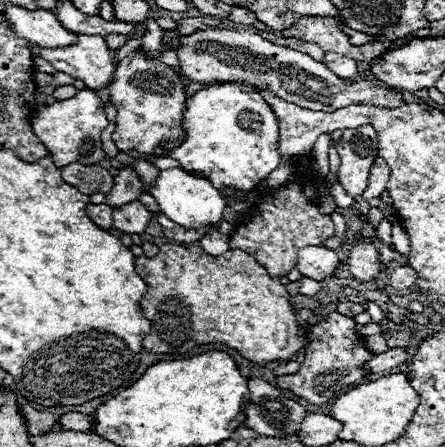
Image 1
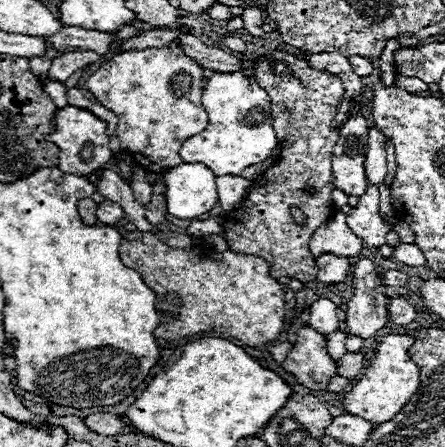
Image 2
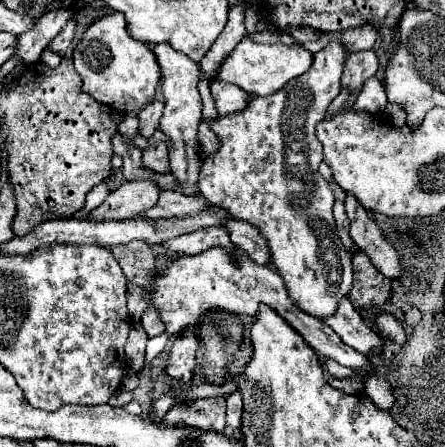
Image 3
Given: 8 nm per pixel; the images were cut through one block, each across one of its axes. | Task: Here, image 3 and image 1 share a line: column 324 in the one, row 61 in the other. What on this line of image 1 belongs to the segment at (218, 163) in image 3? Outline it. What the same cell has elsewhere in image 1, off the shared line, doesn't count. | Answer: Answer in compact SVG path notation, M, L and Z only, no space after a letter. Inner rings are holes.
M198 30L182 38L182 48L178 50L180 70L192 82L246 82L258 88L268 88L276 96L310 110L334 112L352 104L370 104L394 108L404 104L404 96L398 92L384 90L370 80L360 80L354 84L344 84L330 68L316 62L304 52L276 46L264 40L254 30ZM80 34L78 42L66 48L40 48L40 58L44 58L46 62L50 62L58 72L66 72L78 80L82 80L86 84L86 88L102 88L108 86L114 78L114 70L116 70L116 62L112 62L112 50L106 48L106 42L102 36L88 36L88 34Z

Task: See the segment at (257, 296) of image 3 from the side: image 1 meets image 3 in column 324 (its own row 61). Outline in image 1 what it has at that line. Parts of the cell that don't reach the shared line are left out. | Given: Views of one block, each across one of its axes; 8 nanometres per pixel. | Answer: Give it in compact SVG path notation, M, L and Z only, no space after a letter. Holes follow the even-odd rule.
M328 52L324 58L324 64L340 78L344 80L354 80L358 76L358 64L356 60L348 58L348 56L338 56L336 52Z

